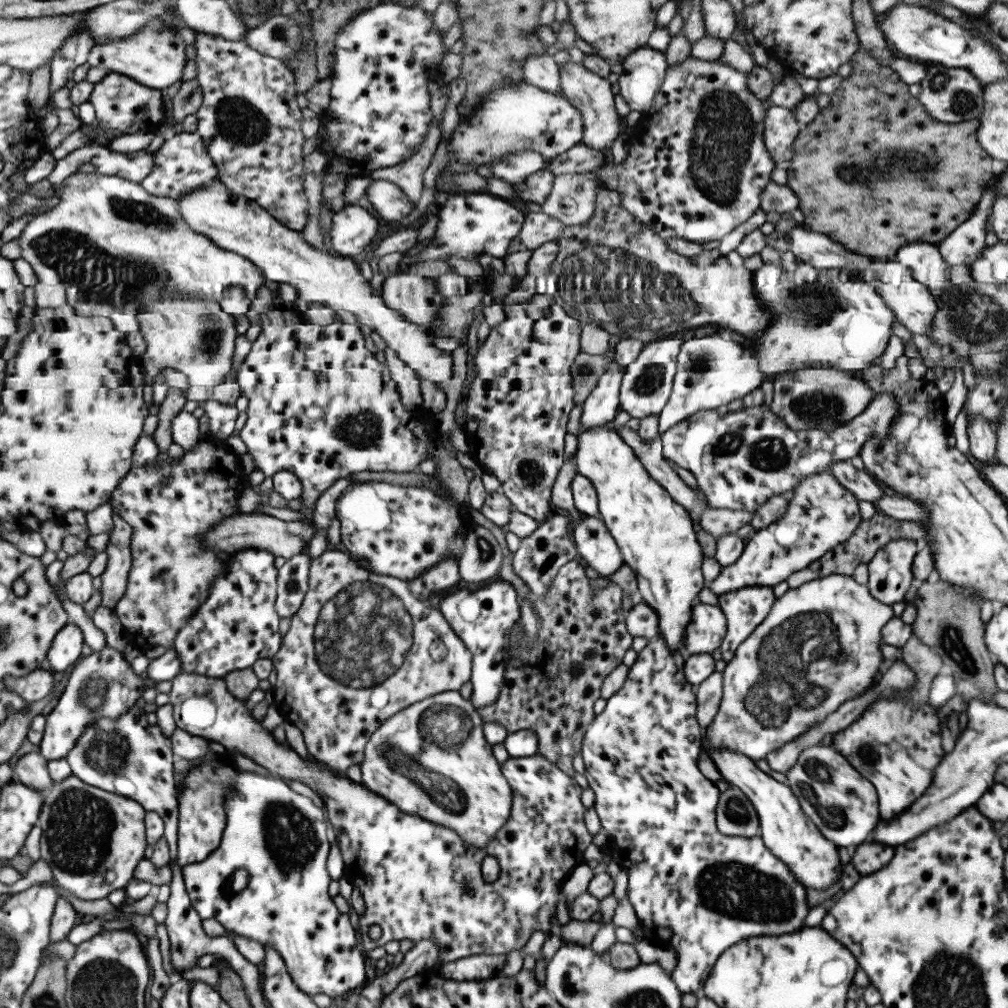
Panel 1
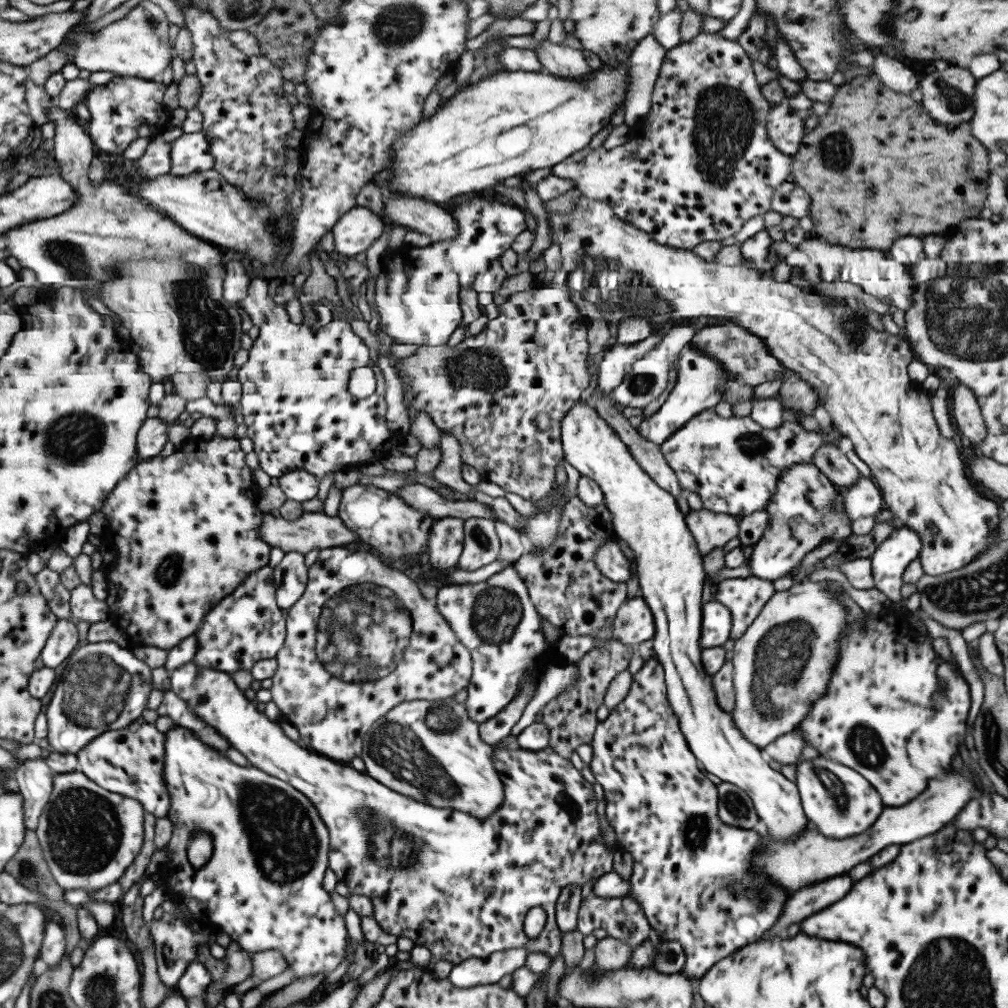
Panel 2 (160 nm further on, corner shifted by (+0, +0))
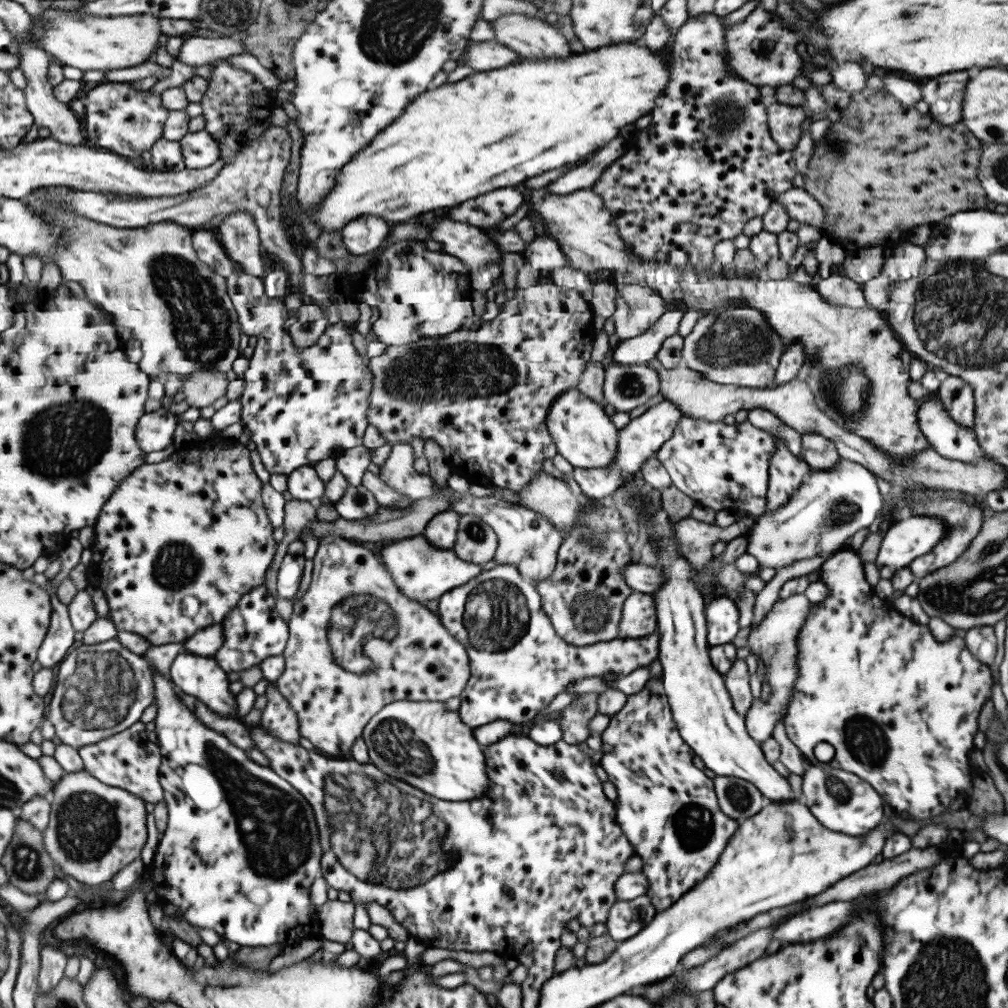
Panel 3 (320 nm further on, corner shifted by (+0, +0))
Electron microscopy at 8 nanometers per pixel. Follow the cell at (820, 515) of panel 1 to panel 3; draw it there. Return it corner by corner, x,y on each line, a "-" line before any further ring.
773,435
772,439
774,451
768,462
765,508
767,511
774,511
784,505
811,470
804,461
789,453
779,437

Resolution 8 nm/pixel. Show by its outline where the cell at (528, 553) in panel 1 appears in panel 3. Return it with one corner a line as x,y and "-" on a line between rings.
594,502
592,510
583,510
578,516
578,523
584,528
584,536
570,530
563,537
553,572
547,578
535,582
534,587
540,596
540,608
548,616
555,634
562,638
563,642
580,647
609,642
618,637
621,606
632,590
625,584
622,575
622,568
631,562
631,558
630,546
626,541
627,529
623,526
617,509
605,508
600,502

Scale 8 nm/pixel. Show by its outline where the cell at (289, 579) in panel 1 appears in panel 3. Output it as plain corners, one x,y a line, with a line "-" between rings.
300,539
287,545
276,574
277,594
283,600
292,601
297,587
304,584
307,576
307,561
303,557
303,542

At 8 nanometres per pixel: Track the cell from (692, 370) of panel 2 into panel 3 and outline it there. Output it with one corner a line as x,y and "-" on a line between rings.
663,400
661,403
657,402
649,407
639,416
632,418
627,425
617,431
615,458
609,464
609,468
605,470
603,468
587,470
572,468
571,476
578,484
581,494
598,502
615,492
624,484
626,478
636,476
641,463
659,450
659,447
670,437
676,422
683,416
684,414
673,403

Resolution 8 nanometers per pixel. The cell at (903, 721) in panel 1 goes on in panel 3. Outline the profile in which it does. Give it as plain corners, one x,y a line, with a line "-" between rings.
841,549
833,553
818,568
818,580
825,584
827,594
823,602
817,602
805,617
802,627
796,636
796,665
797,676
794,680
792,698
788,700
786,713
783,717
784,730
789,740
798,748
809,765
822,766
822,762
813,757
813,746
817,742
827,742
834,748
834,755
828,766
834,769
845,770
867,781
873,790
880,794
882,801
895,810
895,814
903,814
905,819
929,818
943,814
949,805
960,794
970,794
974,774
981,775
977,767
969,764
969,753
975,746
973,734
982,728
985,711
989,708
992,678
986,664
979,662
965,646
964,640
953,635
945,641
937,641
931,635
927,625
921,625
903,616
894,609
892,603
879,600
873,593
872,586
865,580
862,569
862,560
853,550

